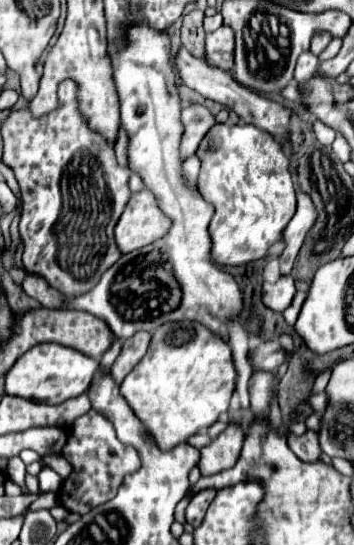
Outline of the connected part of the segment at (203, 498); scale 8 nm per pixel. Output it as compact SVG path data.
M201 490L199 494L195 494L187 506L187 522L191 526L199 526L203 522L203 516L205 516L205 510L209 508L211 500L215 498L215 490Z

